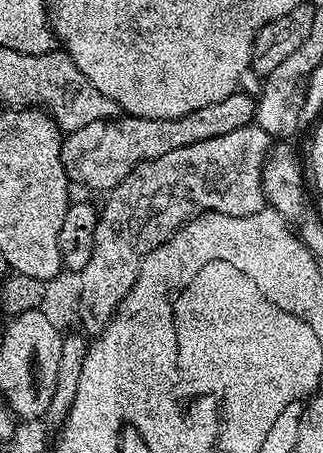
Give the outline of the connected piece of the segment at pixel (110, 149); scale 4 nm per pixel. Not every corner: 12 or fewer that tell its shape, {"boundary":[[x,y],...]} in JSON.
{"boundary":[[225,96],[169,120],[116,116],[72,130],[67,177],[109,192],[142,162],[252,125]]}

